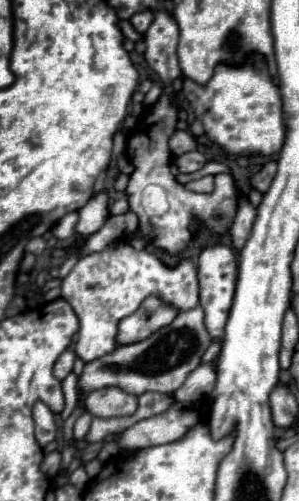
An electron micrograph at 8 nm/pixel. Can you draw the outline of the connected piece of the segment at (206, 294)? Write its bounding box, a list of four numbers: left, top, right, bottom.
[198,243,238,339]

